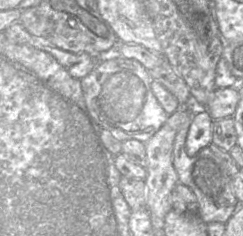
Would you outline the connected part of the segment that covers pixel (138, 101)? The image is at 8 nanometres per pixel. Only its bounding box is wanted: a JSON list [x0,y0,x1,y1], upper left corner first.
[81,56,169,141]

